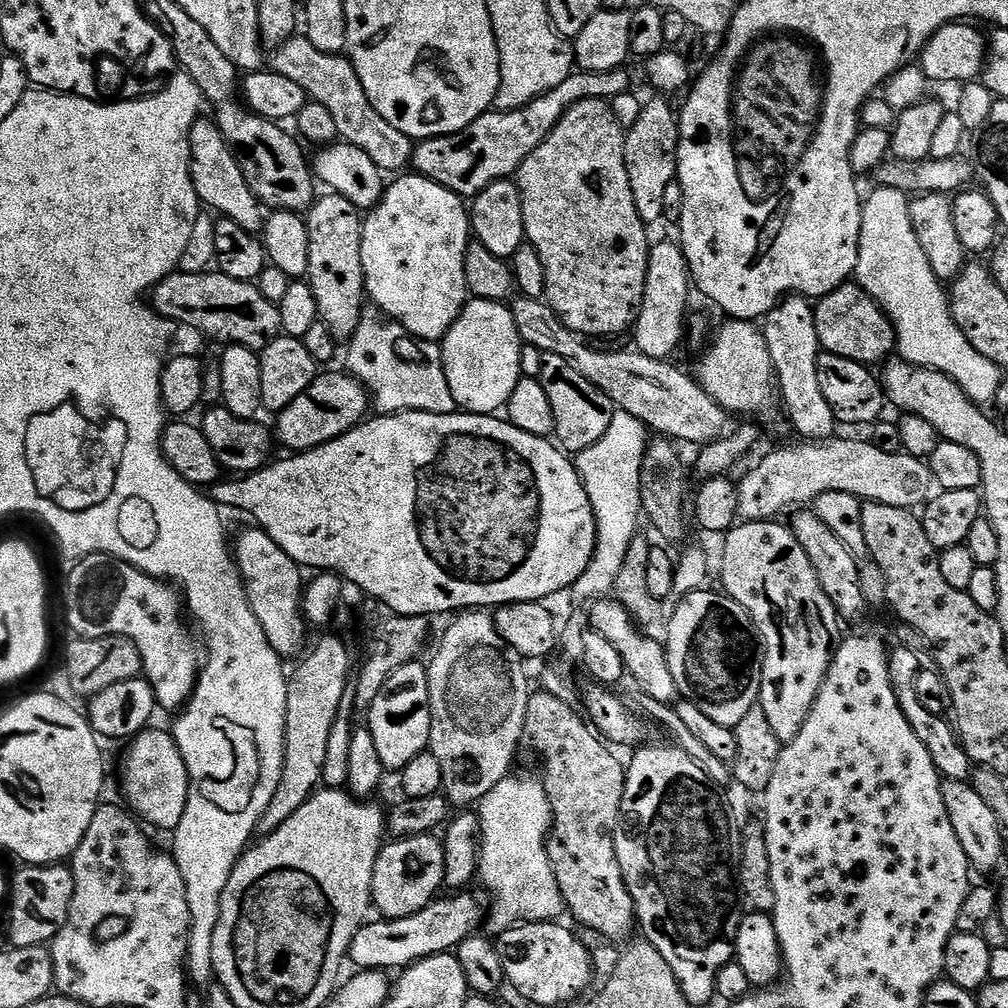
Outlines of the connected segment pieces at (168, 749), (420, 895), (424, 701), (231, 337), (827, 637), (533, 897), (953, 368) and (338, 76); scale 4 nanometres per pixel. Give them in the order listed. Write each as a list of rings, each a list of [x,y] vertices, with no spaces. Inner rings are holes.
[[[147,728],[129,743],[122,784],[129,809],[145,824],[174,832],[185,813],[189,776],[175,737],[167,730]]]
[[[435,835],[396,838],[381,847],[374,866],[372,903],[383,919],[393,920],[418,914],[418,910],[437,899],[443,888],[444,846]]]
[[[419,659],[411,660],[406,666],[398,666],[390,678],[378,690],[378,698],[368,708],[366,727],[374,734],[374,747],[382,757],[385,770],[399,770],[408,765],[418,754],[429,751],[432,711],[428,689],[428,669]]]
[[[219,270],[171,272],[152,289],[150,306],[165,320],[177,325],[185,324],[201,332],[206,339],[217,340],[220,346],[240,344],[261,353],[282,334],[280,306],[270,302],[270,298],[266,298],[266,294],[262,294],[262,290],[253,281],[230,278]]]
[[[740,522],[723,537],[724,557],[720,560],[720,580],[724,583],[722,588],[726,595],[738,602],[738,606],[742,606],[742,610],[746,610],[754,622],[764,654],[758,703],[765,710],[770,729],[777,739],[787,742],[796,737],[798,730],[802,730],[826,678],[828,667],[832,665],[834,629],[828,624],[828,612],[833,607],[826,590],[822,590],[822,584],[818,582],[818,574],[810,558],[806,558],[806,550],[802,550],[802,542],[794,538],[787,523],[776,523],[780,522]]]
[[[509,774],[505,780],[498,782],[498,786],[494,786],[494,790],[487,792],[485,796],[480,800],[478,805],[478,815],[480,818],[480,871],[478,873],[479,883],[484,883],[486,891],[492,895],[492,908],[490,904],[490,911],[486,916],[486,924],[493,928],[496,934],[505,932],[507,928],[515,928],[517,924],[539,924],[547,921],[548,916],[548,900],[543,896],[540,891],[544,888],[544,876],[549,875],[550,872],[550,858],[548,857],[548,833],[552,831],[552,807],[548,801],[548,795],[544,789],[543,779],[537,778],[536,780],[532,776],[516,776],[517,774]],[[523,876],[532,876],[532,888],[536,892],[511,892],[508,887],[513,884],[514,887],[520,888],[524,884]]]
[[[873,187],[873,192],[867,193],[860,213],[862,214],[862,230],[860,231],[860,245],[858,246],[858,266],[854,273],[855,283],[881,308],[884,315],[892,319],[896,331],[896,346],[899,359],[909,360],[923,368],[934,368],[946,374],[973,400],[981,406],[988,406],[996,399],[996,391],[1002,379],[1002,369],[999,364],[990,362],[990,358],[982,358],[974,346],[958,330],[952,317],[950,296],[945,285],[930,270],[930,261],[918,242],[918,234],[914,234],[914,222],[910,222],[909,193],[893,188]]]
[[[297,34],[275,49],[271,56],[271,71],[290,78],[290,82],[298,82],[298,86],[308,93],[309,101],[326,106],[334,117],[334,126],[338,126],[339,139],[366,150],[381,173],[400,174],[411,165],[413,140],[402,134],[402,130],[394,130],[394,126],[390,126],[390,122],[386,122],[386,118],[370,106],[370,98],[366,98],[366,90],[362,90],[362,82],[358,82],[358,74],[347,55],[318,50],[318,46],[314,46],[307,36]]]

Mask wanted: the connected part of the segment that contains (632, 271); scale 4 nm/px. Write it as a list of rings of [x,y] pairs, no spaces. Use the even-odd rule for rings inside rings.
[[[607,99],[582,100],[568,109],[568,112],[554,126],[547,138],[522,162],[514,179],[520,188],[522,198],[522,222],[524,223],[524,239],[538,250],[538,258],[542,258],[542,267],[546,270],[546,302],[558,314],[558,318],[570,330],[579,336],[593,338],[592,336],[620,336],[624,331],[631,329],[636,323],[636,316],[640,312],[642,294],[646,286],[646,270],[648,269],[648,240],[649,229],[638,214],[638,207],[634,202],[634,192],[630,188],[630,176],[626,168],[626,150],[624,149],[625,129],[620,128],[614,118],[614,111]]]

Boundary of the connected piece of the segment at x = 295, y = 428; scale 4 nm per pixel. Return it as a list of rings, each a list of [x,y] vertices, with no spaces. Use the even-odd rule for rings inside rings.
[[[324,370],[317,374],[314,382],[310,382],[310,386],[306,386],[306,390],[302,390],[302,394],[298,394],[298,398],[294,398],[294,402],[290,402],[290,406],[286,406],[275,417],[275,439],[279,443],[281,440],[293,453],[309,452],[312,448],[322,446],[346,434],[369,415],[368,389],[347,371],[328,371],[332,370]]]

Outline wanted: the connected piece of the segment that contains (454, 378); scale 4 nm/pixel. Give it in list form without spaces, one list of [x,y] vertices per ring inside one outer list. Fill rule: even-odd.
[[[469,299],[442,341],[446,382],[450,386],[450,394],[454,394],[457,409],[477,416],[499,413],[522,378],[521,347],[518,326],[507,303]]]

